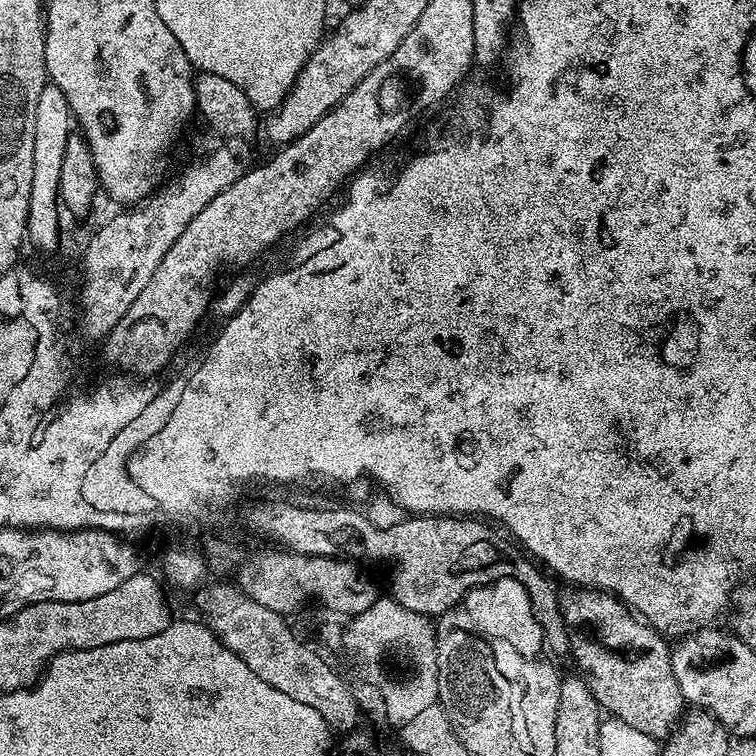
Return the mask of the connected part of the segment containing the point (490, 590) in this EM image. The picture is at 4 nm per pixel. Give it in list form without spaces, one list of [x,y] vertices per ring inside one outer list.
[[[509,576],[493,577],[484,584],[479,584],[471,589],[468,593],[465,593],[464,599],[460,602],[460,606],[455,607],[453,612],[457,619],[457,625],[460,628],[465,627],[468,631],[475,633],[476,635],[482,635],[486,638],[491,638],[500,642],[505,642],[510,646],[514,646],[519,653],[522,653],[524,657],[528,659],[535,659],[539,657],[539,652],[543,651],[543,636],[541,634],[541,628],[537,624],[537,620],[533,616],[533,610],[530,607],[525,607],[524,612],[517,612],[515,602],[509,600],[507,597],[511,594],[512,588],[517,585],[514,578]]]

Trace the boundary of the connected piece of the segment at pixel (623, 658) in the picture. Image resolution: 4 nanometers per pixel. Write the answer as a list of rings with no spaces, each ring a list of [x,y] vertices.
[[[572,588],[568,590],[568,593],[561,595],[560,608],[563,612],[564,624],[568,627],[569,632],[569,649],[572,658],[575,658],[580,669],[579,673],[581,677],[587,682],[587,686],[594,698],[601,707],[601,709],[611,717],[617,720],[624,721],[628,726],[632,726],[636,730],[650,734],[657,740],[665,739],[670,733],[672,728],[679,723],[681,716],[684,712],[683,696],[681,694],[681,688],[677,684],[677,679],[674,676],[671,649],[667,639],[647,621],[640,619],[627,604],[622,603],[619,599],[612,595],[612,593],[602,592],[599,589],[585,589],[585,588]]]

